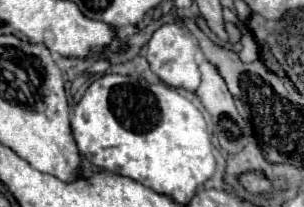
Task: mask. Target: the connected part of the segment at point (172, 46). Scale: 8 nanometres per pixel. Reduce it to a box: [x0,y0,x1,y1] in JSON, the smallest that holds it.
[147,22,201,92]

